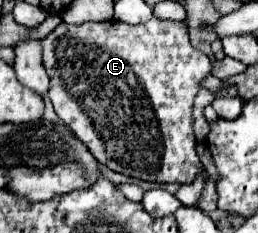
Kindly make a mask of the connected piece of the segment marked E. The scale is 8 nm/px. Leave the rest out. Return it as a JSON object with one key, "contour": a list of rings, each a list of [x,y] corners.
{"contour":[[[152,18],[136,26],[118,20],[86,22],[82,26],[60,24],[42,40],[42,46],[44,66],[50,76],[50,102],[100,164],[124,176],[158,184],[192,184],[204,172],[196,154],[192,102],[200,90],[200,82],[210,74],[212,60],[192,48],[186,22]]]}

